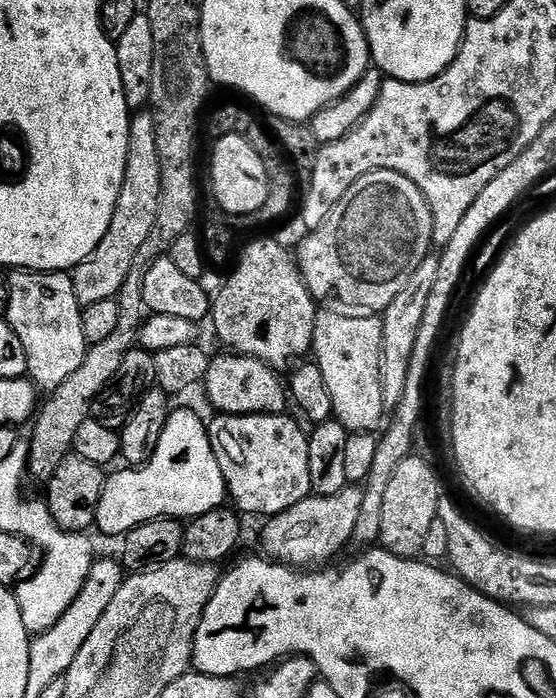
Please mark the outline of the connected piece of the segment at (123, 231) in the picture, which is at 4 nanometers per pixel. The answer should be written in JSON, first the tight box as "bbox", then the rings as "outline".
{"bbox":[70,114,162,306],"outline":[[[136,114],[131,117],[131,121],[126,178],[118,194],[118,206],[114,206],[114,218],[110,218],[110,230],[106,230],[106,238],[98,242],[96,249],[70,272],[74,282],[74,294],[78,294],[78,302],[82,306],[116,300],[119,297],[134,266],[134,258],[138,258],[138,250],[149,237],[154,220],[158,216],[162,170],[158,162],[158,142],[152,126],[152,117],[148,114]]]}

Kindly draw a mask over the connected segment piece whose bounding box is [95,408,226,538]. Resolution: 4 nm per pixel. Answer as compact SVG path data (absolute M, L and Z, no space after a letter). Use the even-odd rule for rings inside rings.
M180 408L169 411L168 421L162 430L162 438L158 438L158 446L154 450L154 454L148 459L147 464L137 467L135 470L124 470L128 472L116 472L107 477L104 482L104 489L102 490L102 498L98 502L98 510L96 511L95 527L100 528L100 532L104 536L123 537L130 530L134 530L140 524L145 524L151 520L162 520L165 518L191 518L193 516L201 516L207 512L212 512L218 507L221 507L226 500L226 489L224 487L224 479L222 478L222 470L218 466L218 458L214 458L214 450L210 446L210 438L208 437L208 430L205 421L200 421L194 413L188 408Z

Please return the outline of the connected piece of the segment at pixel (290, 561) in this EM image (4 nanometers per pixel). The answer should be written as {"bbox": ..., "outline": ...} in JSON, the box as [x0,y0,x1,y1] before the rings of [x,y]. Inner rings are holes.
{"bbox":[264,486,363,570],"outline":[[[349,486],[333,496],[307,496],[298,506],[271,517],[264,528],[264,552],[267,559],[297,570],[316,570],[328,566],[344,547],[352,544],[358,510],[362,510],[363,487]]]}

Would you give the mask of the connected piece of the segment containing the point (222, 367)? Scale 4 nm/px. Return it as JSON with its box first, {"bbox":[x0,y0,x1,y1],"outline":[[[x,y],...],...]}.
{"bbox":[203,354,286,416],"outline":[[[220,354],[211,361],[204,376],[203,391],[208,391],[208,400],[216,407],[217,413],[225,416],[262,416],[280,414],[285,411],[286,388],[281,377],[261,360],[252,356]]]}

